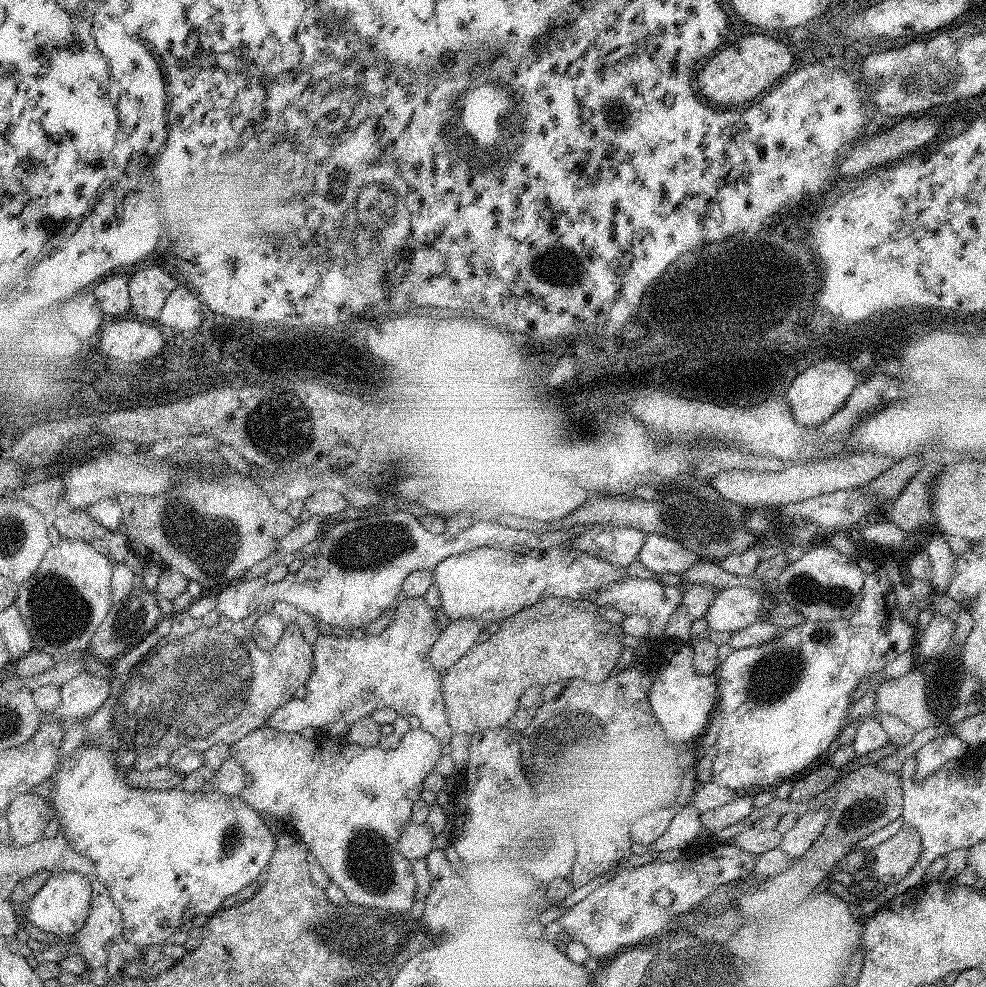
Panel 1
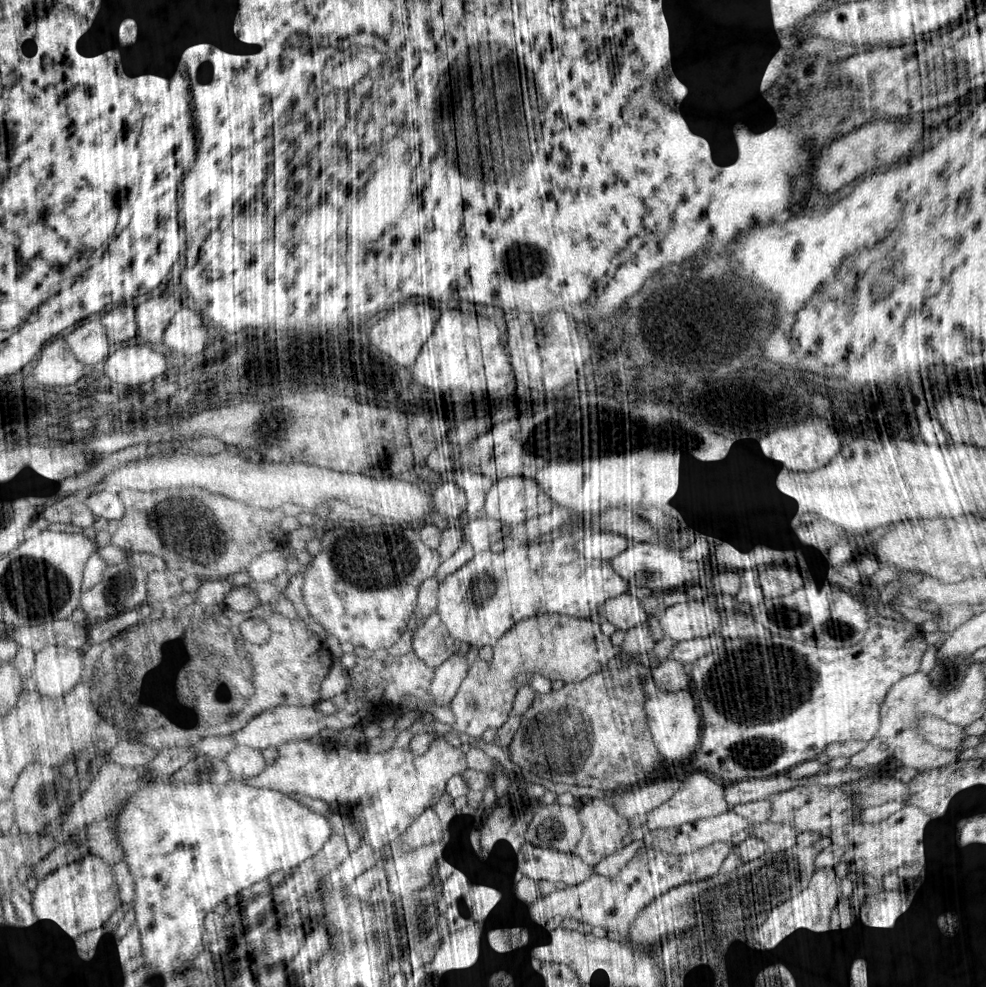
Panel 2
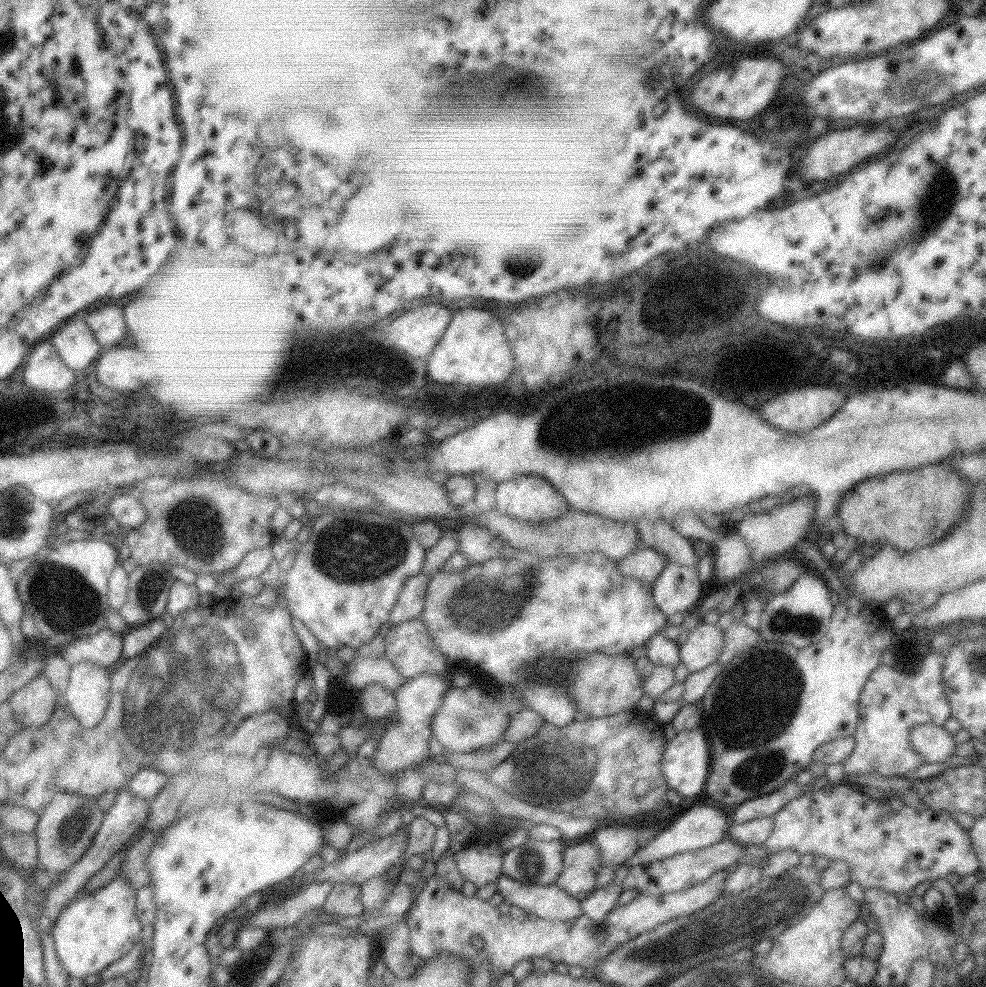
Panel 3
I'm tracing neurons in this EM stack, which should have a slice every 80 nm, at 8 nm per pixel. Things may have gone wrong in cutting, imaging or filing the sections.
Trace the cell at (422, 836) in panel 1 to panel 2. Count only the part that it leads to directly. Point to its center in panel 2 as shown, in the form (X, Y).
(428, 829)

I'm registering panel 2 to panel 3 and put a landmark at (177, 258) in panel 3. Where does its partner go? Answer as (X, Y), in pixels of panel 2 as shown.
(186, 263)

